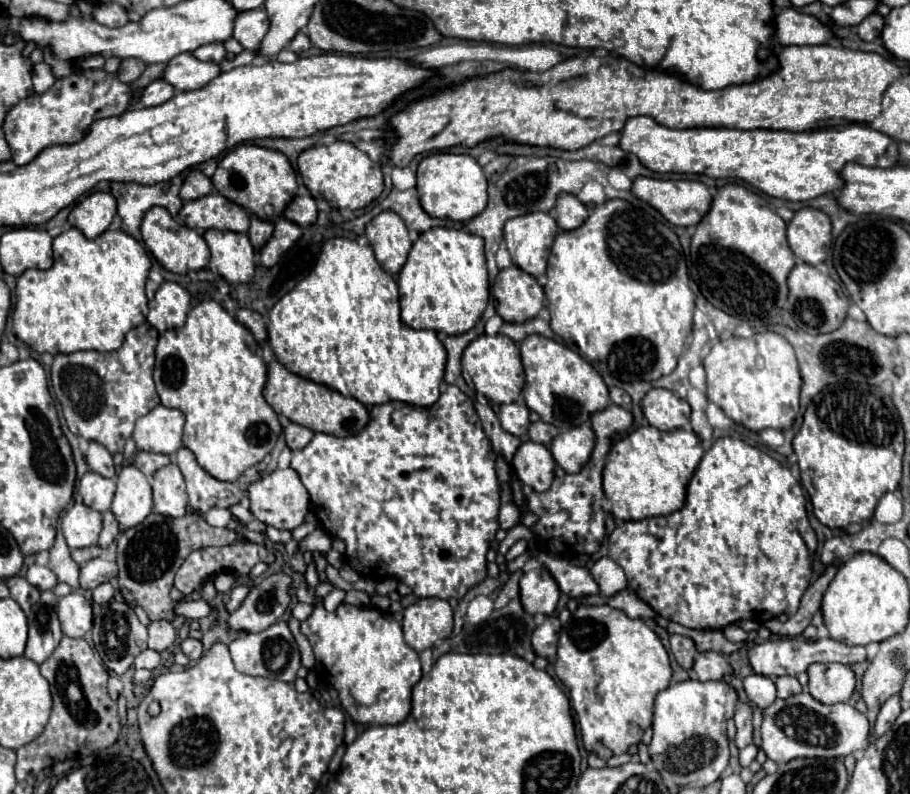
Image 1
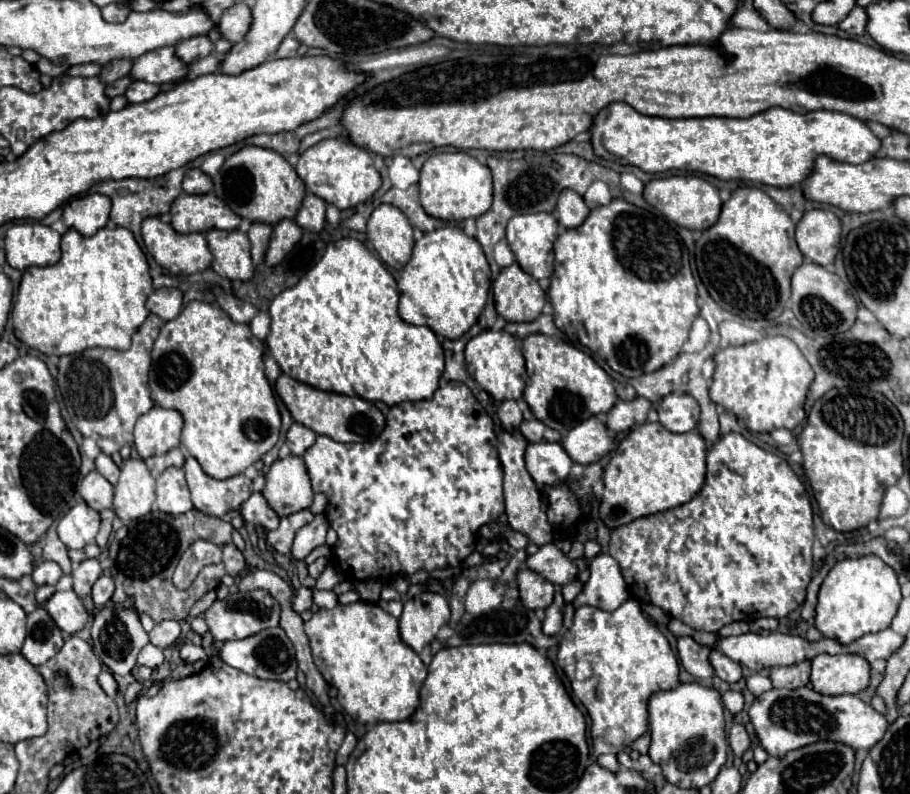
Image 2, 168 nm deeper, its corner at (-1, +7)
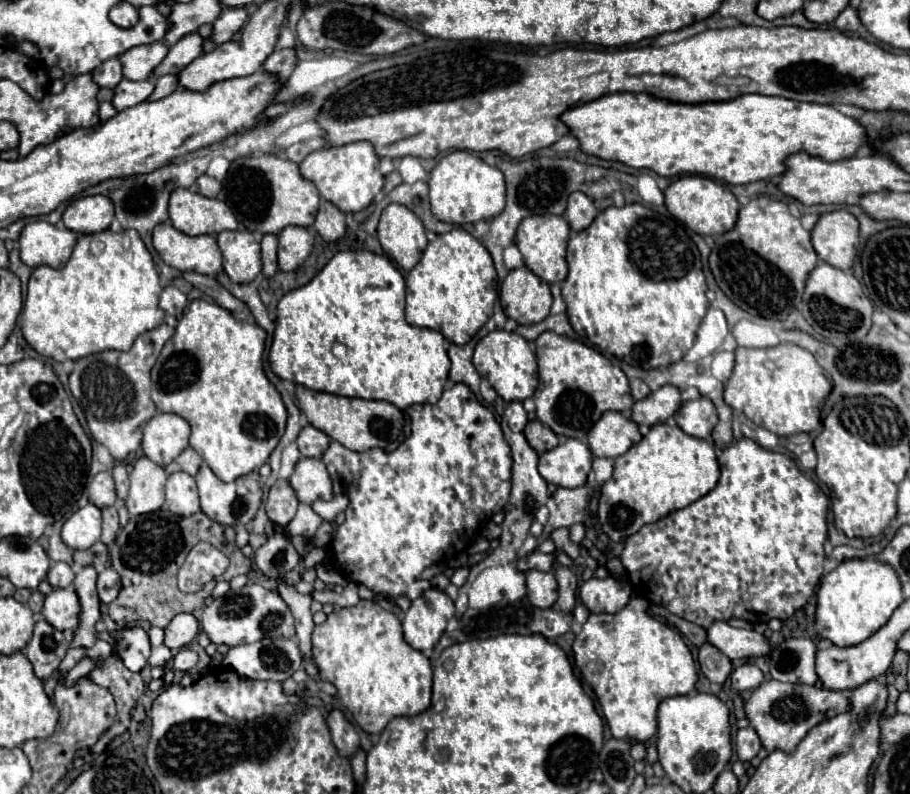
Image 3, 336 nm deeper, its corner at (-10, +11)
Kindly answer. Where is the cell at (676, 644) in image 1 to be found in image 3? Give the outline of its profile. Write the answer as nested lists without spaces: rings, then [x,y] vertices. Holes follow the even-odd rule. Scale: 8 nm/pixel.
[[[709,643],[699,647],[699,665],[701,665],[701,671],[705,673],[705,677],[719,685],[723,685],[723,681],[733,671],[729,657],[725,657],[717,647],[713,647]]]

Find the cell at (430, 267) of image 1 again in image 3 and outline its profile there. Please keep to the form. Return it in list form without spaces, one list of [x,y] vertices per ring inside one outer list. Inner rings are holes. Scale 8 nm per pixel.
[[[455,227],[449,233],[437,235],[421,257],[421,261],[407,275],[407,307],[405,317],[413,327],[427,327],[443,333],[443,337],[455,345],[465,345],[493,315],[493,303],[497,299],[497,273],[489,251],[467,231]]]

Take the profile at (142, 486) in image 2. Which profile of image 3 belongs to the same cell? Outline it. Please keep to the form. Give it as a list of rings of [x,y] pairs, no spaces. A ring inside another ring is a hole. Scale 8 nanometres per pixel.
[[[141,457],[135,461],[133,471],[129,473],[129,497],[127,497],[127,509],[131,517],[153,513],[157,511],[165,501],[165,481],[167,473],[157,463],[149,461],[147,457]]]

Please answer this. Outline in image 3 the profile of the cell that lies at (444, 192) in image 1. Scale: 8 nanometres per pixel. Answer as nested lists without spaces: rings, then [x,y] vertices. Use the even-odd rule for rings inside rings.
[[[469,151],[445,155],[429,175],[431,211],[439,221],[451,225],[489,221],[505,209],[505,177],[497,167],[487,165]]]

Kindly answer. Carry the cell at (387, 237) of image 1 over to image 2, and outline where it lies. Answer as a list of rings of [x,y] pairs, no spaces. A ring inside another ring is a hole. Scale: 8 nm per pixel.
[[[380,205],[372,211],[370,219],[368,219],[368,241],[374,245],[378,257],[392,269],[402,269],[412,255],[412,247],[414,247],[414,237],[412,237],[412,225],[408,223],[408,219],[404,217],[404,213],[400,213],[400,209],[396,209],[394,205]]]

